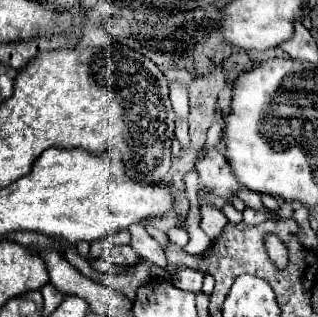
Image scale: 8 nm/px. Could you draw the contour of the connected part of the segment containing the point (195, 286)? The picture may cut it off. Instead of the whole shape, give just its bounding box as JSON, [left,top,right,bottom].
[174,268,202,292]

